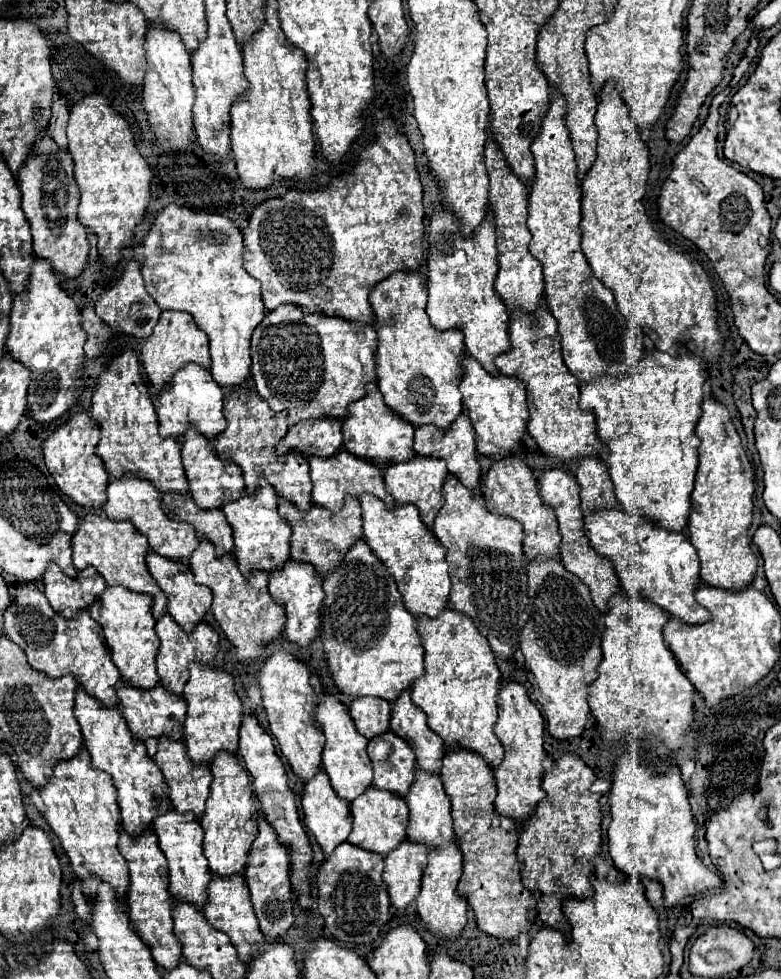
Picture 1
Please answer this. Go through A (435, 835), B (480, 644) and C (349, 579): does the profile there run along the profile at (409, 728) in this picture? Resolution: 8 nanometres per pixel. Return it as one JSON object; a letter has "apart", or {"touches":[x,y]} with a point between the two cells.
{"A":{"touches":[427,770]},"B":{"touches":[426,718]},"C":{"touches":[399,694]}}

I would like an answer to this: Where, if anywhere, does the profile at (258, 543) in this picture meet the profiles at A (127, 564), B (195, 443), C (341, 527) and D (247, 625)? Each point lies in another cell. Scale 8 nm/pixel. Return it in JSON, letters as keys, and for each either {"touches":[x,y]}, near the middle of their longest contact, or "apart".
{"A":"apart","B":{"touches":[232,499]},"C":{"touches":[288,522]},"D":{"touches":[250,571]}}

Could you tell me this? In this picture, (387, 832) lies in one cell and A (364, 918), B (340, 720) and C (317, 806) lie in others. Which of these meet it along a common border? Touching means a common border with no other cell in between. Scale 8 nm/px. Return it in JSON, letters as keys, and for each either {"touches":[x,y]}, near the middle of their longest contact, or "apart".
{"A":{"touches":[365,848]},"B":{"touches":[361,794]},"C":{"touches":[352,820]}}

